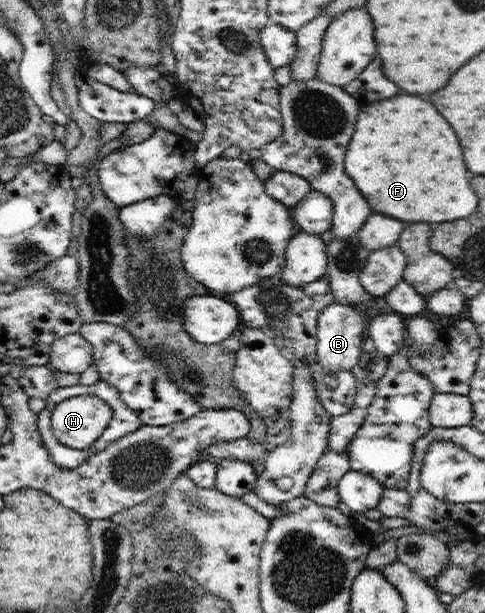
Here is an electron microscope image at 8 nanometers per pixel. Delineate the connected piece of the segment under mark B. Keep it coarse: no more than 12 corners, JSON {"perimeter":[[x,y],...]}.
{"perimeter":[[333,301],[319,313],[318,364],[352,370],[367,309]]}

